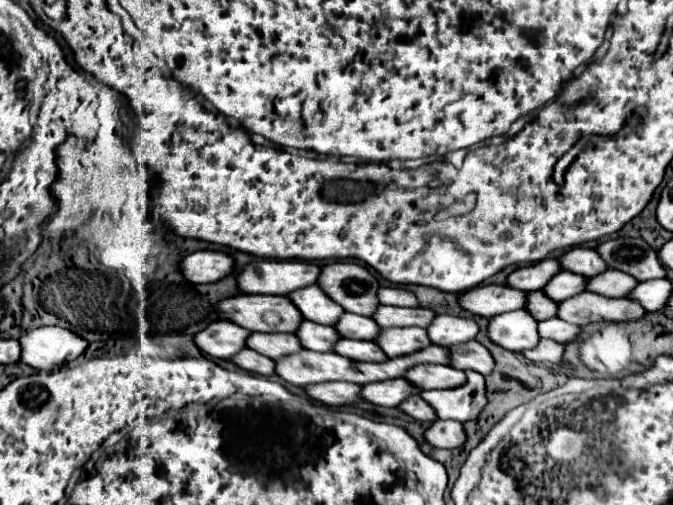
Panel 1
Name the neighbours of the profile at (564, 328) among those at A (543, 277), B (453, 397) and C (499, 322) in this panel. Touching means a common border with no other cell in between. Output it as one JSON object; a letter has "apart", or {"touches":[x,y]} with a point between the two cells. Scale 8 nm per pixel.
{"A":"apart","B":"apart","C":{"touches":[538,330]}}

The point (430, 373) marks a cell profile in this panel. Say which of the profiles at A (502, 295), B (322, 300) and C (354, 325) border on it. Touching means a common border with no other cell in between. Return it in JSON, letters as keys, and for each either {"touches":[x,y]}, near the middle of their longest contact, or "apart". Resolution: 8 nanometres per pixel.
{"A":"apart","B":"apart","C":"apart"}

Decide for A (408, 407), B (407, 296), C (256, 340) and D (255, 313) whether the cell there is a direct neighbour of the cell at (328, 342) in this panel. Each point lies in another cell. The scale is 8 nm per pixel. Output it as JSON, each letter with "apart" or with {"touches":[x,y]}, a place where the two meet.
{"A":"apart","B":"apart","C":{"touches":[299,340]},"D":{"touches":[299,326]}}

